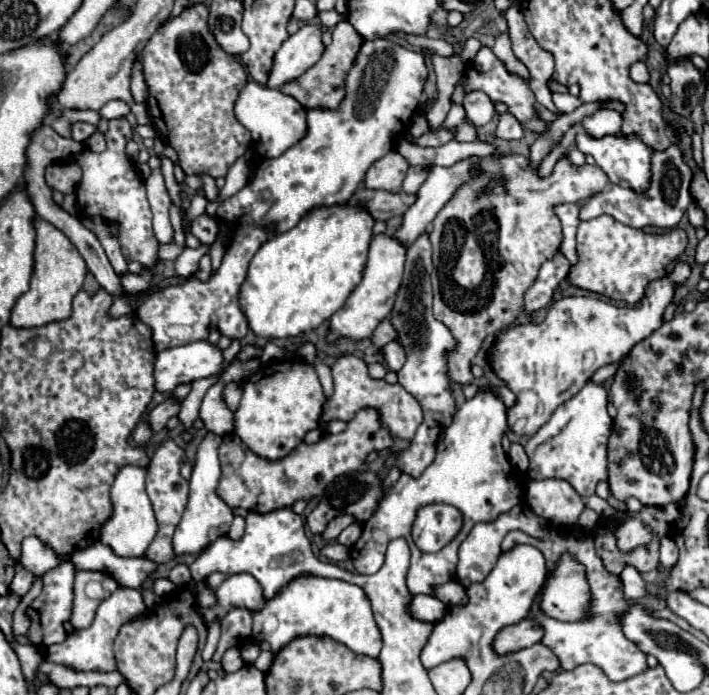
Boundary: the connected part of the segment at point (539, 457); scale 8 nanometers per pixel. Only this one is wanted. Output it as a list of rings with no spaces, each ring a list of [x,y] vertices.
[[[589,381],[571,401],[579,401],[579,405],[571,407],[565,419],[553,419],[525,443],[529,455],[527,477],[564,479],[573,483],[581,497],[589,497],[599,481],[607,481],[607,441],[613,423],[607,415],[607,389]]]

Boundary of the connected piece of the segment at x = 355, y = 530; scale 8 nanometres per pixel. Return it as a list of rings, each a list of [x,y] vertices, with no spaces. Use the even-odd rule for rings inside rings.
[[[353,523],[353,525],[349,525],[349,527],[337,537],[337,541],[339,541],[341,545],[345,545],[345,547],[353,547],[359,537],[361,537],[361,525],[359,525],[359,523]]]

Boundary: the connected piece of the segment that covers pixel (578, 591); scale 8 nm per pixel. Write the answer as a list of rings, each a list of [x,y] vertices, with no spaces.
[[[563,553],[557,561],[553,573],[547,575],[541,593],[539,593],[539,611],[557,621],[583,621],[591,615],[591,589],[587,583],[587,569],[581,561],[577,561],[571,553]]]

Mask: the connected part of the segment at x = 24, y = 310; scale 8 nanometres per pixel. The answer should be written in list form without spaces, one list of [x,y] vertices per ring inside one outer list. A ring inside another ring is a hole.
[[[35,219],[37,245],[35,245],[35,269],[31,277],[31,287],[21,295],[11,313],[13,327],[41,327],[51,321],[63,321],[71,317],[71,301],[81,291],[83,279],[87,275],[87,265],[79,255],[77,247],[67,239],[67,235],[45,219]]]

